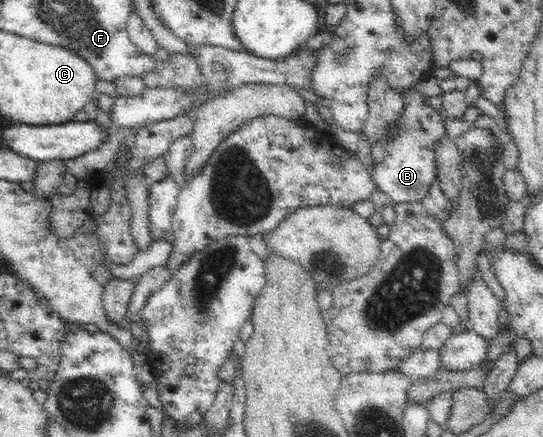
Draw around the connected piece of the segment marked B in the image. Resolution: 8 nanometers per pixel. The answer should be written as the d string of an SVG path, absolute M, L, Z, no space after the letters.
M411 89L405 92L404 110L399 123L403 125L403 134L390 141L385 153L385 160L369 167L369 174L375 188L383 192L389 203L419 202L427 196L429 186L437 181L435 146L446 136L445 123L442 122L438 109L424 104L419 92Z

